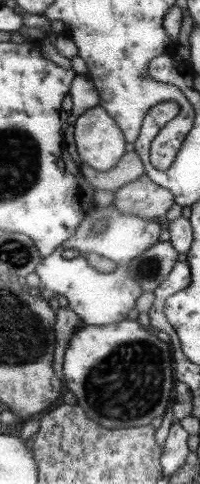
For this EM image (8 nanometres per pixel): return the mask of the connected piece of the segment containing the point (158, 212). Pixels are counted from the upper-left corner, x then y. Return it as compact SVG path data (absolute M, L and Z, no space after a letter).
M145 174L132 183L121 186L114 194L112 205L122 213L134 213L146 220L164 219L172 204L173 192L154 183Z

